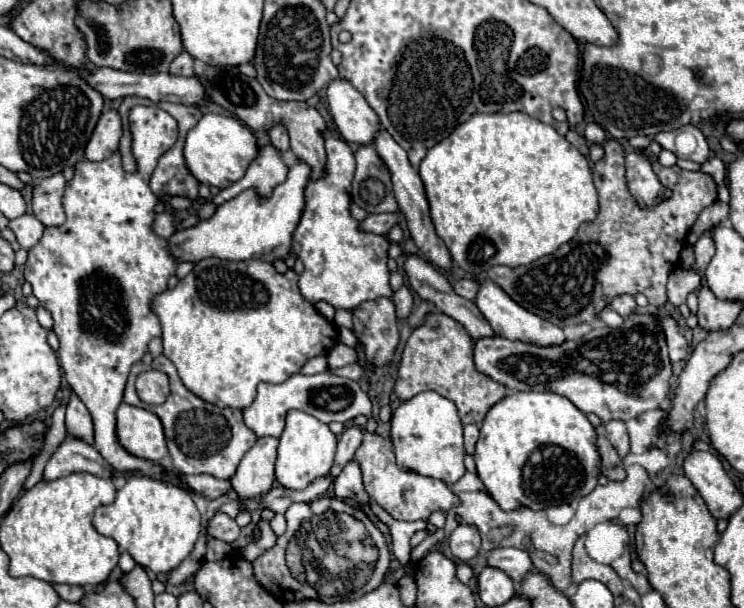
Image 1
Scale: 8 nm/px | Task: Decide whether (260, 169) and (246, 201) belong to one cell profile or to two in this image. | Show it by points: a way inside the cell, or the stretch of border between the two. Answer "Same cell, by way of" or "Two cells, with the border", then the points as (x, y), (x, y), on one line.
Two cells, with the border (219, 206), (236, 198), (241, 192), (248, 189), (256, 190), (258, 195), (267, 199), (272, 194), (272, 191), (286, 179)

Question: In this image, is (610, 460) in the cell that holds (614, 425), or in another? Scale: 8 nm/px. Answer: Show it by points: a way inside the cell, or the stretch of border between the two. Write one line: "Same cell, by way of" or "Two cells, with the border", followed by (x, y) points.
Two cells, with the border (604, 433), (607, 440), (617, 451), (617, 454), (623, 459)

